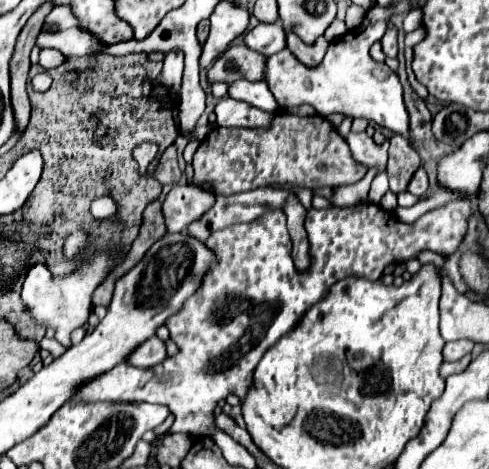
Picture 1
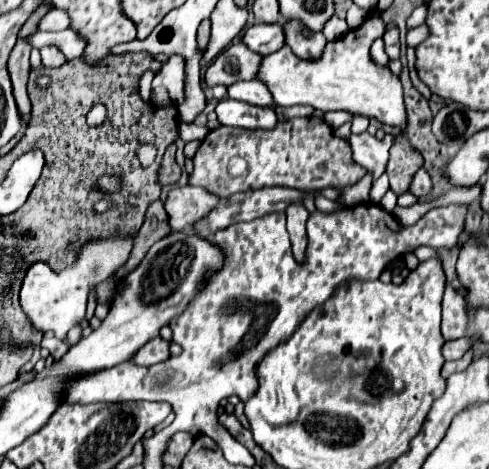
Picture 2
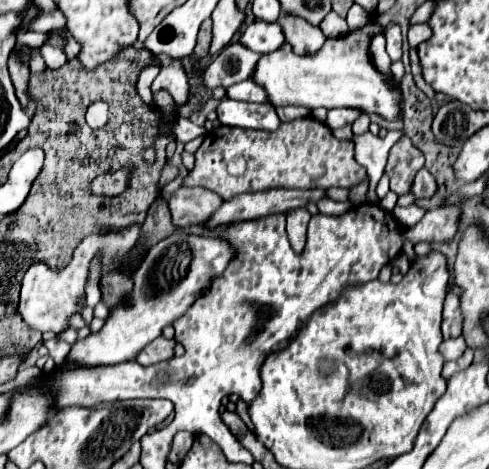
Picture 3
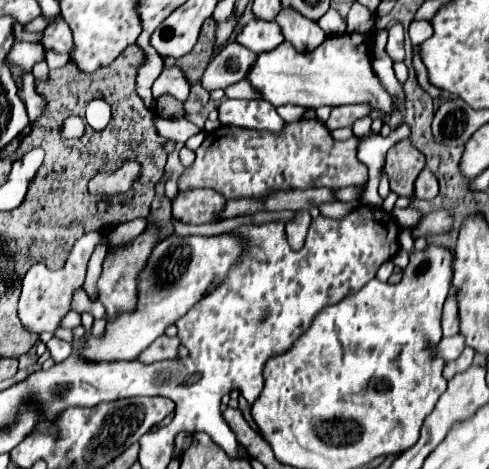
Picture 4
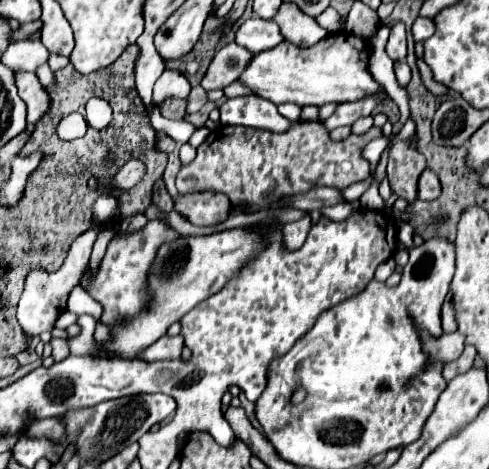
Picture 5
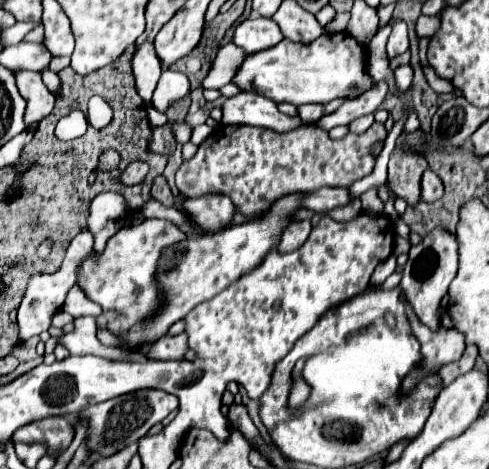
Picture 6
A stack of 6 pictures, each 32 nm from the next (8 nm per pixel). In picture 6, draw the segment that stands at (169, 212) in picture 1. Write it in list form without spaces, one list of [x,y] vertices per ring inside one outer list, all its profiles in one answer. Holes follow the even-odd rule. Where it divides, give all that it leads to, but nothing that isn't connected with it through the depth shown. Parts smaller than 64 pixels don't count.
[[[204,194],[198,198],[184,198],[182,210],[190,216],[190,220],[208,232],[218,232],[228,226],[236,208],[232,200],[224,194]]]

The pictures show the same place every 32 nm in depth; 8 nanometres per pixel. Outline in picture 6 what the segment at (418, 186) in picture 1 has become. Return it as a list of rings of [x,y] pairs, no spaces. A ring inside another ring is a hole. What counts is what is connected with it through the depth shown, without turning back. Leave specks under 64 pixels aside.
[[[428,168],[422,174],[422,182],[420,182],[420,200],[424,202],[434,202],[444,194],[444,186],[442,180]]]

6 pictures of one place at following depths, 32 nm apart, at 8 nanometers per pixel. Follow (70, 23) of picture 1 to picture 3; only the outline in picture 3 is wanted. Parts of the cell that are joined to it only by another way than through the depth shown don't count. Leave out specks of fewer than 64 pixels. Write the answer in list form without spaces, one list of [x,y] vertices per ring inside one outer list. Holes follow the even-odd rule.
[[[54,10],[50,14],[42,14],[38,16],[38,20],[34,20],[32,30],[34,32],[52,32],[52,30],[60,30],[66,26],[66,18],[60,10]]]

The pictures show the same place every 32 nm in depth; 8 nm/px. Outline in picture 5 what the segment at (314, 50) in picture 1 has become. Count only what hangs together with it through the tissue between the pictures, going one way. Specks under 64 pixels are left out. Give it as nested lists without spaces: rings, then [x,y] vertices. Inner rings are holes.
[[[282,4],[278,14],[274,16],[274,22],[280,26],[284,38],[298,48],[310,48],[312,44],[320,42],[324,34],[328,34],[324,28],[318,26],[314,18],[300,12],[296,4]]]

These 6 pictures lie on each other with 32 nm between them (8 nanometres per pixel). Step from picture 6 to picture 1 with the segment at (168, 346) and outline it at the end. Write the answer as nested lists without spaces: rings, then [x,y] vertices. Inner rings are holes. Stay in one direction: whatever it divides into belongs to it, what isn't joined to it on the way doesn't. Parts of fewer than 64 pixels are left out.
[[[152,338],[146,340],[144,344],[140,344],[140,348],[136,348],[130,356],[128,356],[128,364],[130,366],[140,366],[140,368],[152,368],[156,364],[160,364],[166,358],[166,346],[160,338]]]

